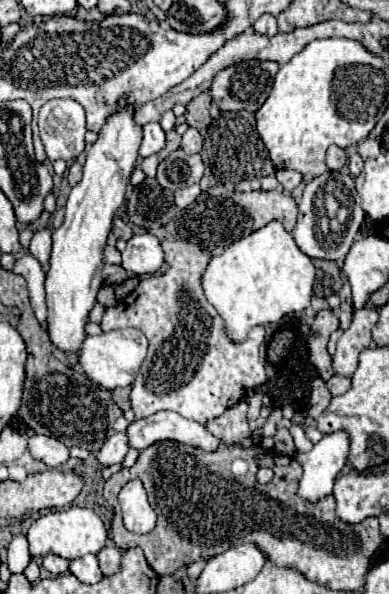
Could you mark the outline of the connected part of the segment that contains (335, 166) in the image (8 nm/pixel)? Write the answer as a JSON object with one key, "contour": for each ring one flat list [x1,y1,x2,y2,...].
{"contour":[[331,145,327,149,327,167,331,171,339,171,345,163,347,163,347,151,341,149,341,147,337,147,337,145]]}

